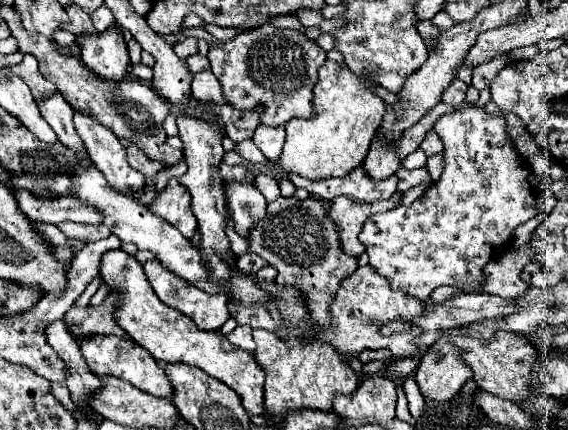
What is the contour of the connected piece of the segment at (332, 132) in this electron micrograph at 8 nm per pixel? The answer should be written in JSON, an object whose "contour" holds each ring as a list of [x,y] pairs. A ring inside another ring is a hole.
{"contour":[[[327,61],[319,69],[319,81],[313,89],[313,101],[315,101],[315,115],[311,119],[291,119],[285,125],[287,139],[281,157],[273,163],[273,169],[277,175],[299,175],[309,181],[319,181],[319,179],[329,179],[329,177],[343,177],[351,173],[355,167],[359,167],[369,151],[371,139],[377,133],[377,127],[383,119],[385,103],[381,97],[377,97],[369,87],[365,79],[359,79],[351,69],[341,67],[333,61]]]}

